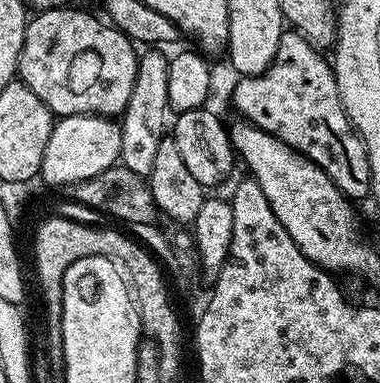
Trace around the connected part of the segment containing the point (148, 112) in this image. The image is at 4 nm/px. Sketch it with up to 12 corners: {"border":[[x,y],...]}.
{"border":[[140,53],[119,117],[120,163],[148,177],[171,116],[169,56]]}

